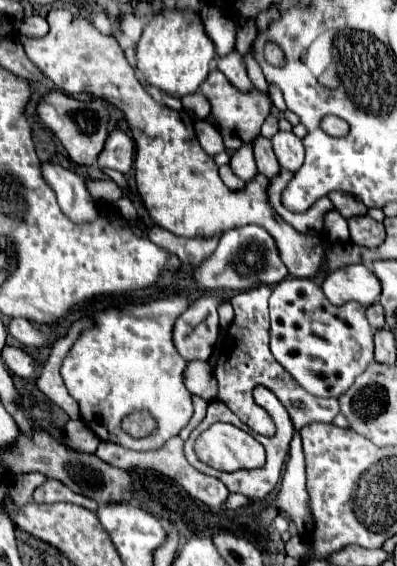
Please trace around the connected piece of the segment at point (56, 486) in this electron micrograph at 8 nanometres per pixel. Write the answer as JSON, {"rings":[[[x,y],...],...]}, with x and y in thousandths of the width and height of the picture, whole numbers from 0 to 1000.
{"rings":[[[121,845],[121,850],[111,857],[116,860],[93,860],[83,871],[83,882],[91,889],[166,887],[217,896],[227,903],[247,899],[247,889],[237,889],[237,885],[207,878],[207,875],[191,875],[191,871],[171,867],[171,860],[156,857],[151,850]]]}

